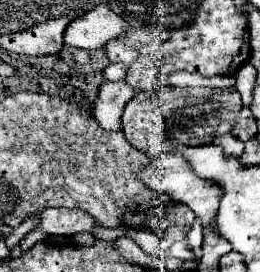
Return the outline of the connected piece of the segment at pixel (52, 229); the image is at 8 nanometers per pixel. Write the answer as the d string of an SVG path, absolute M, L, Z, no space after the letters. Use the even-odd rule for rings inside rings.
M58 207L58 209L40 211L36 227L40 227L46 235L74 235L80 231L90 233L94 225L96 221L88 213L78 209Z

